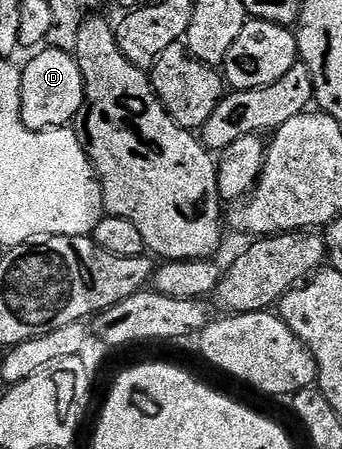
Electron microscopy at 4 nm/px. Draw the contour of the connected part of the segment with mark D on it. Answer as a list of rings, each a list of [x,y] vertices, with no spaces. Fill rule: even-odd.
[[[41,48],[21,70],[21,115],[27,128],[38,132],[57,132],[77,113],[86,109],[85,81],[76,57],[67,50]]]

